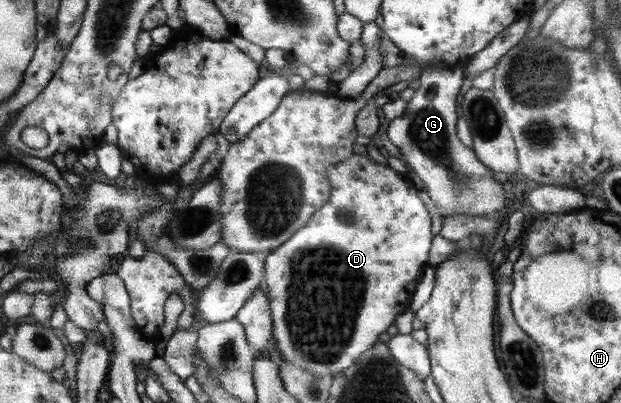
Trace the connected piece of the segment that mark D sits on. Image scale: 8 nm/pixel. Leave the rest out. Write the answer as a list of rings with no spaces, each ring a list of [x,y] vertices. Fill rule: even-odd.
[[[354,154],[345,161],[329,166],[328,175],[331,193],[325,205],[313,213],[307,224],[293,233],[285,244],[263,256],[264,280],[268,287],[268,302],[273,326],[272,337],[276,339],[276,349],[285,357],[285,362],[297,365],[303,370],[309,370],[326,380],[353,365],[364,351],[371,349],[378,342],[379,335],[393,324],[395,318],[409,309],[420,271],[426,266],[429,259],[428,255],[434,237],[431,215],[429,215],[427,207],[423,205],[423,201],[419,199],[419,191],[415,189],[415,184],[411,181],[410,176],[395,172],[388,167],[386,161],[377,156],[363,157],[363,155]]]

